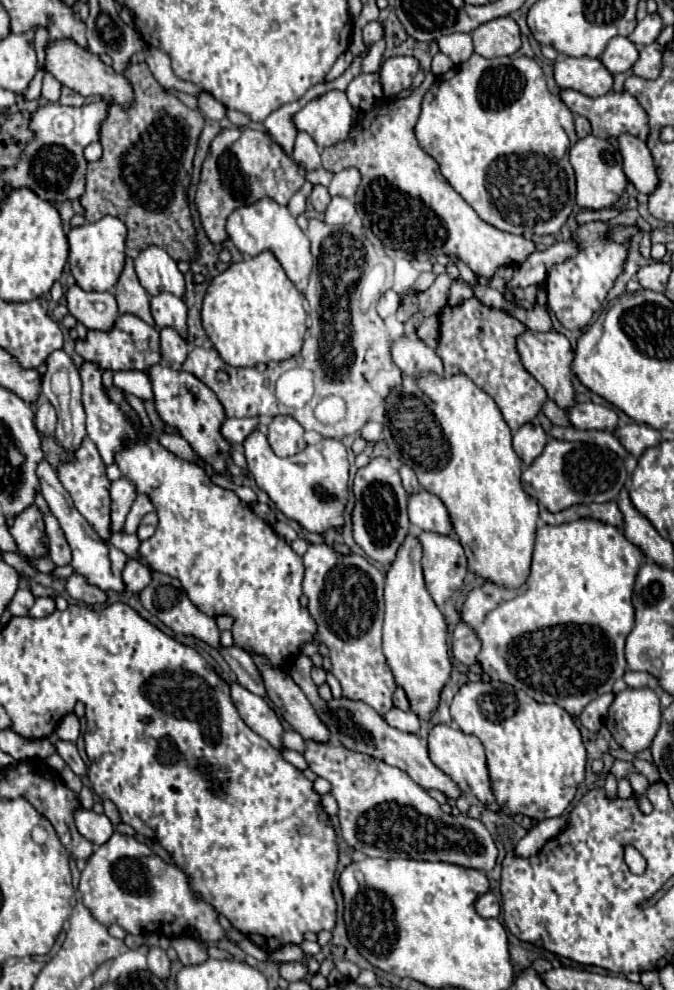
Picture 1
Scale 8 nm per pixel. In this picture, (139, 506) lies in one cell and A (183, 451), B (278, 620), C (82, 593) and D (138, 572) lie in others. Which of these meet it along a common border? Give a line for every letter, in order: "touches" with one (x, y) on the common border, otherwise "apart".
A: apart
B: touches (149, 498)
C: apart
D: apart

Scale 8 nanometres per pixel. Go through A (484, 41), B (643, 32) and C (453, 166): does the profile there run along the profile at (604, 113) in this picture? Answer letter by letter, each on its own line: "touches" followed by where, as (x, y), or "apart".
A: apart
B: apart
C: touches (565, 105)

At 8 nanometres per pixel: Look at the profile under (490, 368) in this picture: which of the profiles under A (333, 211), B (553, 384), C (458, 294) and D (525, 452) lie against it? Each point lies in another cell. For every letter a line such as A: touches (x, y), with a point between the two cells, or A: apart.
A: apart
B: touches (525, 368)
C: touches (460, 302)
D: touches (523, 425)

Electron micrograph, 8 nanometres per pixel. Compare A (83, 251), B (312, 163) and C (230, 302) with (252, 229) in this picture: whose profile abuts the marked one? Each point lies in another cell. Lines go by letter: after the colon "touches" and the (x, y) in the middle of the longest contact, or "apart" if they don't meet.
A: apart
B: apart
C: touches (279, 264)

